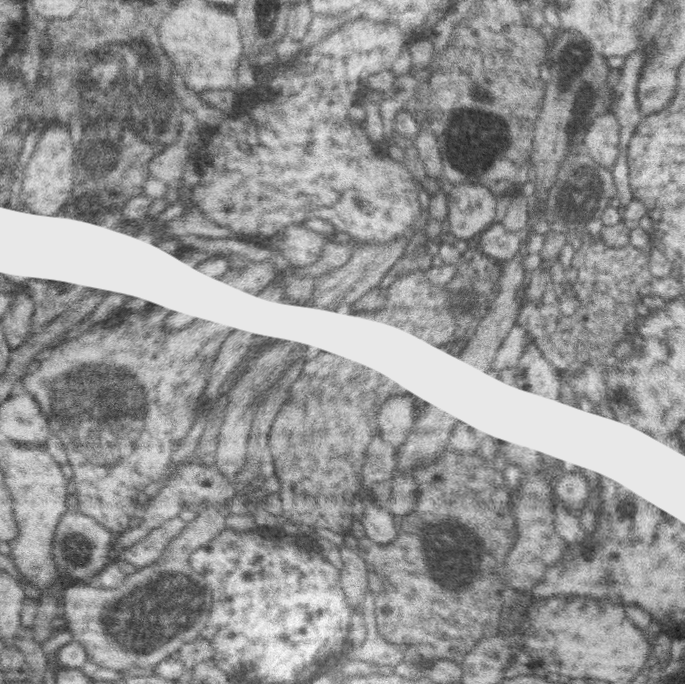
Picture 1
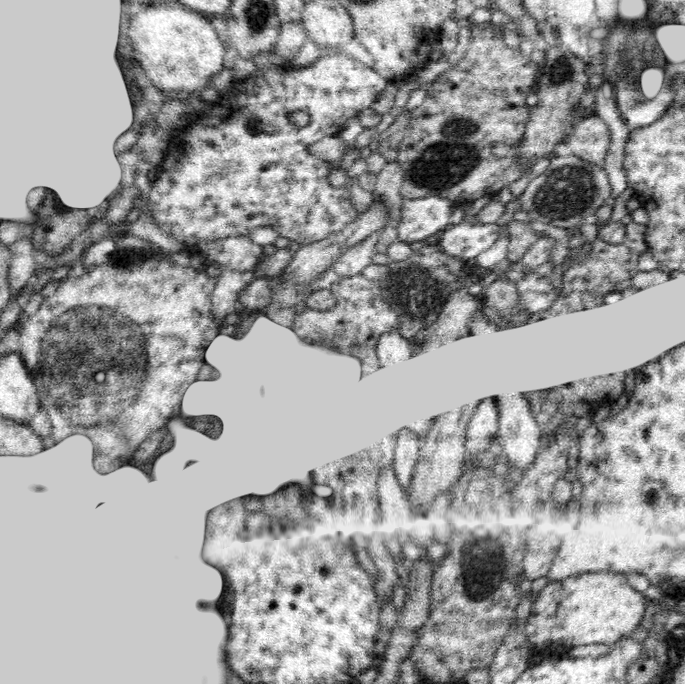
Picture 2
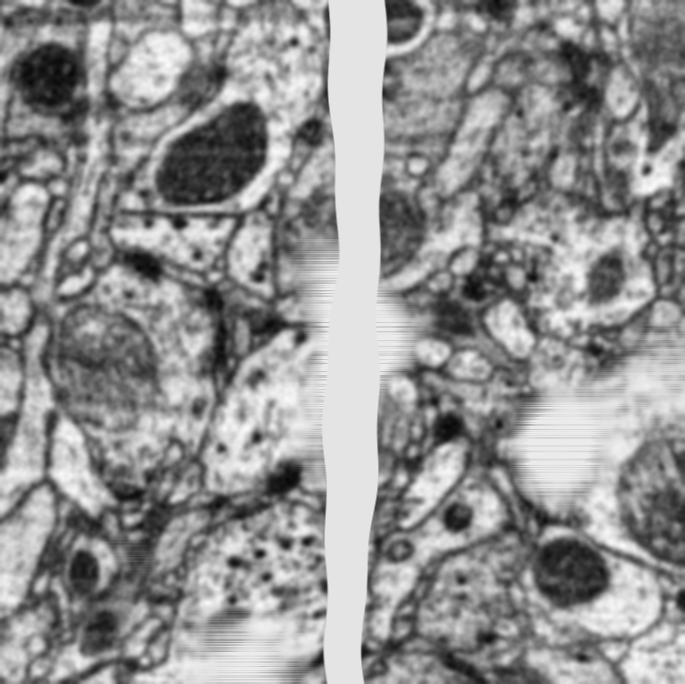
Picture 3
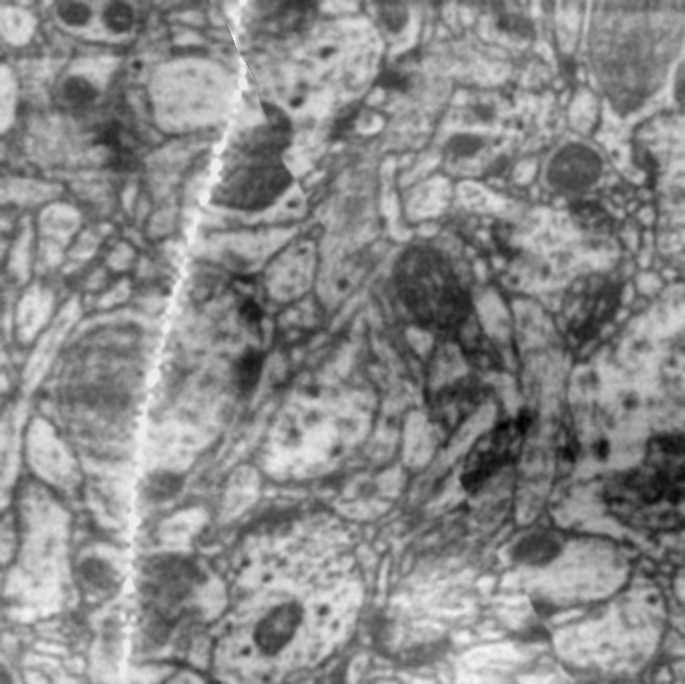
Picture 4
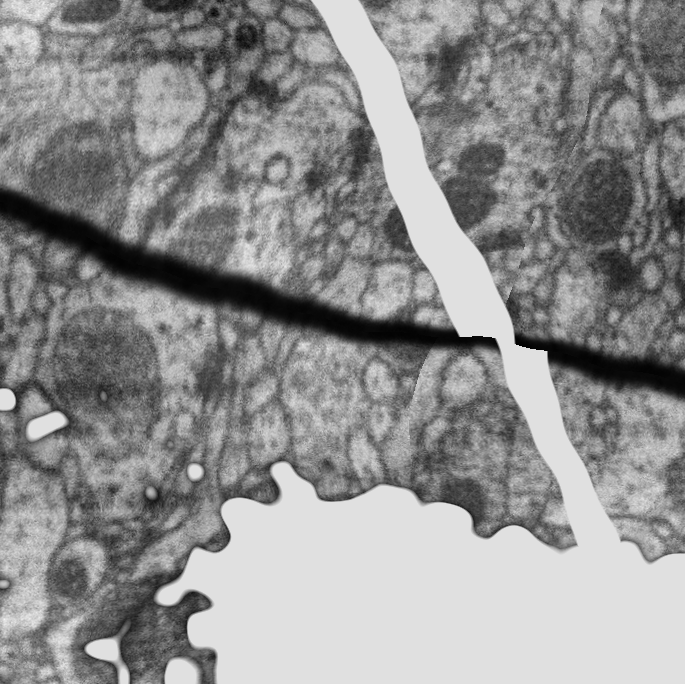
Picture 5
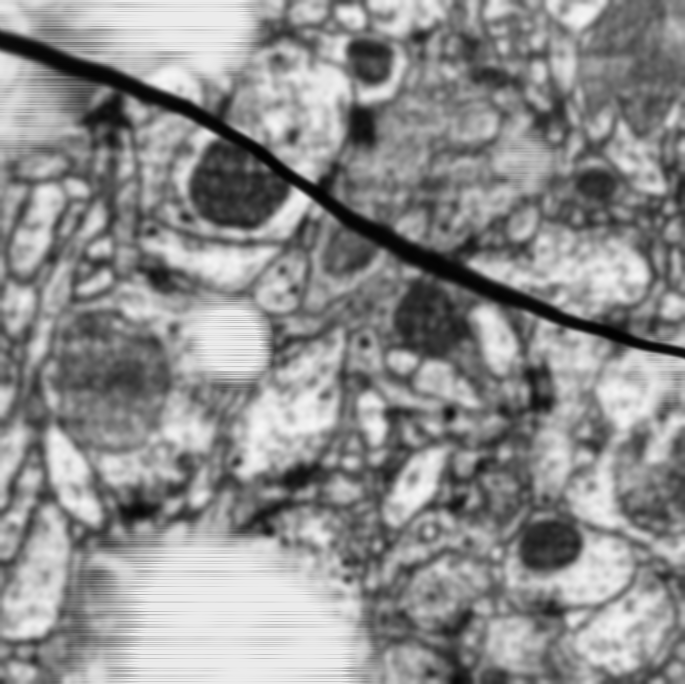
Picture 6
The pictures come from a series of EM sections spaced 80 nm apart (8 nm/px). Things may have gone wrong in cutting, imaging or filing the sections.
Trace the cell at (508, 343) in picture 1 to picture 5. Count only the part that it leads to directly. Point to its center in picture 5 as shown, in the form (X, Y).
(465, 377)

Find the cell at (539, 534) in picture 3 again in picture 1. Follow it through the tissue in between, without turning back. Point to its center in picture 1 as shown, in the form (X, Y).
(598, 636)

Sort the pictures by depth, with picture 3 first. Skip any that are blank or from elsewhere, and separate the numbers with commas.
3, 6, 4, 5, 2, 1

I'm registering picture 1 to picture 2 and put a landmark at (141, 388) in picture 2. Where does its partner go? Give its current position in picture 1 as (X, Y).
(144, 434)

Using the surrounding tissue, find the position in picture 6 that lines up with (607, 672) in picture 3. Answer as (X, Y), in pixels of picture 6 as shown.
(572, 639)

